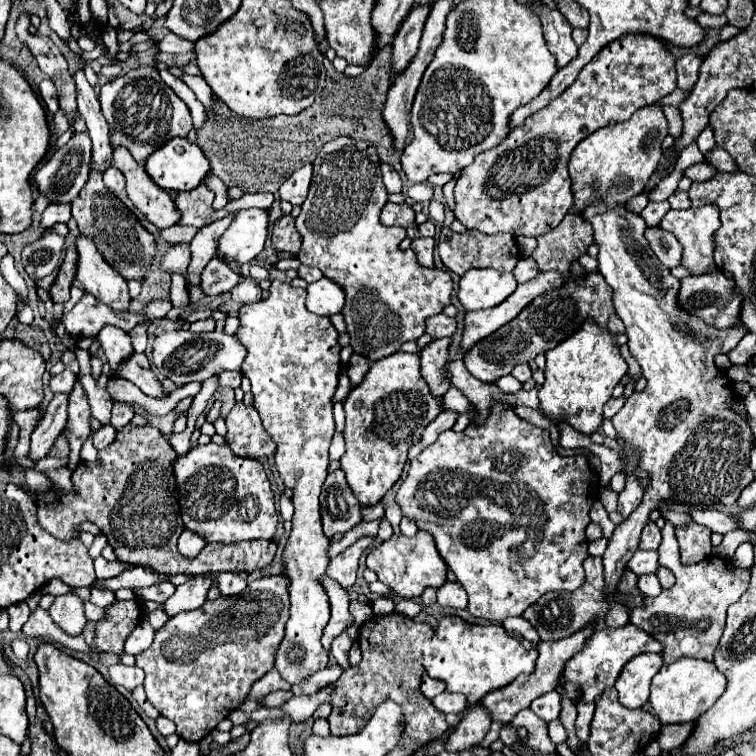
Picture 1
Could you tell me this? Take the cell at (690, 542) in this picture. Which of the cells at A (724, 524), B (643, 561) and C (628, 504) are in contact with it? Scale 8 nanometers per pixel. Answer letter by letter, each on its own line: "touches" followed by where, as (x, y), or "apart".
A: touches (703, 525)
B: apart
C: apart

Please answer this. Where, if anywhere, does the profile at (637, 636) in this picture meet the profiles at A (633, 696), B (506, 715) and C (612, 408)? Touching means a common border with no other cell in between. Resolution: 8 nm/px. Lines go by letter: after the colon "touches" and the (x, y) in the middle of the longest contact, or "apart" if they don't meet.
A: touches (630, 660)
B: touches (577, 652)
C: apart

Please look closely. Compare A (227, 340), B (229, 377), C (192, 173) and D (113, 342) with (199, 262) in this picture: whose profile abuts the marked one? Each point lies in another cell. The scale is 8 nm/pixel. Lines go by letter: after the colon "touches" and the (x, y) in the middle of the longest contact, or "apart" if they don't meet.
A: apart
B: apart
C: apart
D: apart

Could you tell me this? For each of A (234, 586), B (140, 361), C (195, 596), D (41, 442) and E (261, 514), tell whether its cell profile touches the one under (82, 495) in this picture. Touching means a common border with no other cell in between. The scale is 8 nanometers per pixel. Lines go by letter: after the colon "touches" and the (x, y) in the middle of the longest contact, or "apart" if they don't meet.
A: touches (231, 572)
B: apart
C: touches (203, 574)
D: apart
E: touches (176, 493)

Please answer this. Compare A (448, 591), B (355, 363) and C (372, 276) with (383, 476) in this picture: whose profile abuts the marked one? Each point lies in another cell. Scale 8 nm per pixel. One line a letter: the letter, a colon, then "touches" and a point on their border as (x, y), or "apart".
A: apart
B: touches (364, 376)
C: touches (385, 356)

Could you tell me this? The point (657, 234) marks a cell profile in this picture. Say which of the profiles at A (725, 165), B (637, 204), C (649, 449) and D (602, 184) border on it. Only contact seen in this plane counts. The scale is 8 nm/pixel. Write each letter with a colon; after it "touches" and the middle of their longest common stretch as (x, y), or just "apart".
A: apart
B: apart
C: touches (653, 251)
D: apart

